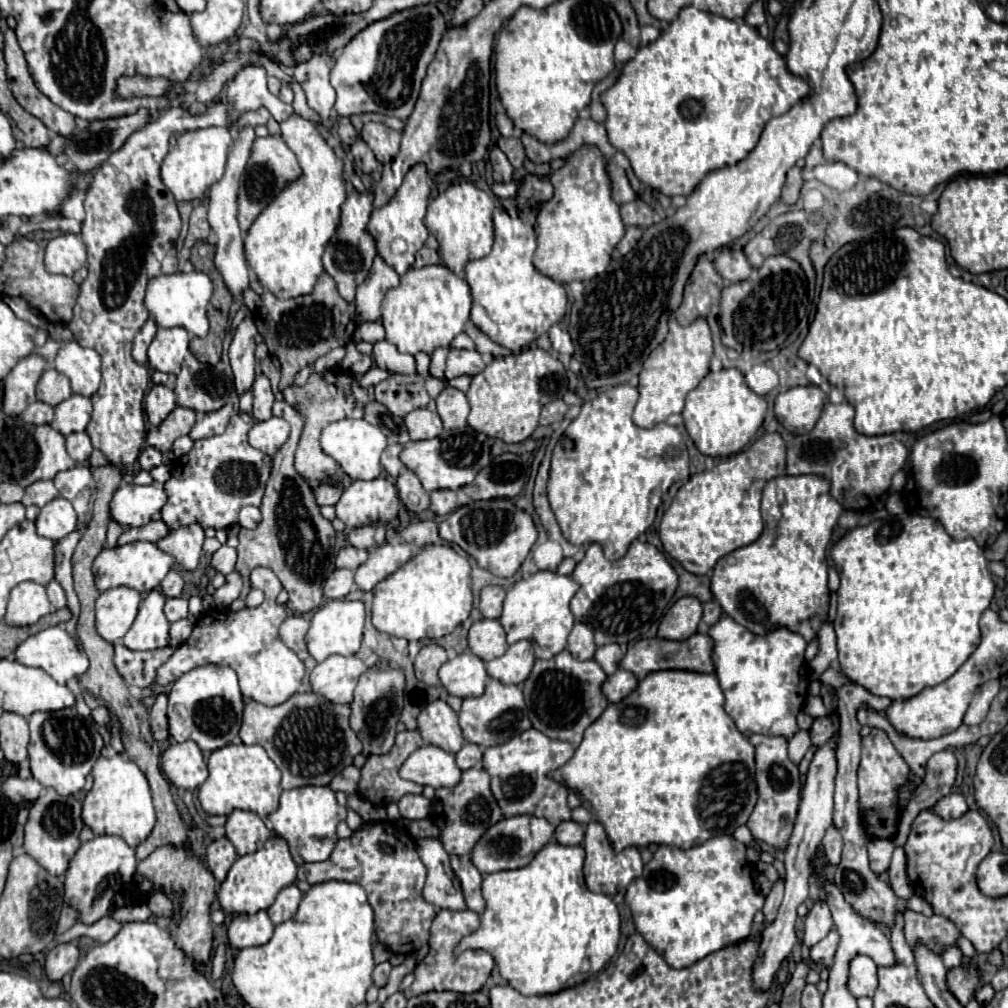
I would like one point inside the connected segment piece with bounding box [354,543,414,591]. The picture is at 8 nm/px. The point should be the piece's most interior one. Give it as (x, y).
(384, 560)

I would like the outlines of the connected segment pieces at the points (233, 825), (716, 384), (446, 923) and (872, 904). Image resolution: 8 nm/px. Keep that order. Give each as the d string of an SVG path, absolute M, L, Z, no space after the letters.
M232 811L226 819L226 839L236 847L238 855L254 853L268 837L270 829L252 811Z
M722 369L718 373L708 373L696 389L686 395L686 407L682 411L684 427L702 455L728 457L742 451L748 441L760 429L766 415L764 397L748 389L744 375L738 369Z
M470 909L464 911L438 911L436 919L430 929L430 953L424 957L424 961L414 971L414 983L404 991L406 997L422 995L428 991L456 991L456 993L476 993L482 989L486 979L490 977L490 971L494 967L494 959L486 951L464 951L458 957L454 957L454 949L460 943L464 935L474 933L480 927L480 917L472 913Z
M846 683L846 685L838 687L836 697L838 697L838 715L840 715L840 739L838 739L838 751L836 751L838 775L836 775L836 795L834 795L834 827L842 833L844 847L842 847L842 861L834 873L834 883L844 893L846 901L856 909L856 913L860 913L862 917L866 917L870 921L884 923L888 927L892 927L896 911L914 909L918 913L932 915L932 907L922 897L914 895L908 901L898 899L894 895L894 891L890 889L890 885L886 885L884 881L878 879L878 875L872 873L872 869L868 865L868 853L866 853L870 839L858 817L856 769L860 763L860 725L856 721L856 711L860 705L870 705L870 709L874 709L874 711L886 711L892 705L892 699L872 695L870 691L866 691L864 687L860 687L856 683Z

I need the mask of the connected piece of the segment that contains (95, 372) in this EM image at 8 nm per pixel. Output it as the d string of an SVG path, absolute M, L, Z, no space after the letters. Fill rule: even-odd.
M70 341L60 347L54 367L72 383L72 393L92 397L100 387L100 355L94 349Z

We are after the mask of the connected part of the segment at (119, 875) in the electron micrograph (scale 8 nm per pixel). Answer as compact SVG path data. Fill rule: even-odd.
M102 835L82 843L68 865L66 881L64 881L64 903L68 903L78 913L76 921L84 925L92 925L98 919L106 917L110 913L114 895L128 889L128 885L132 885L136 865L138 861L134 849L128 847L120 837Z

